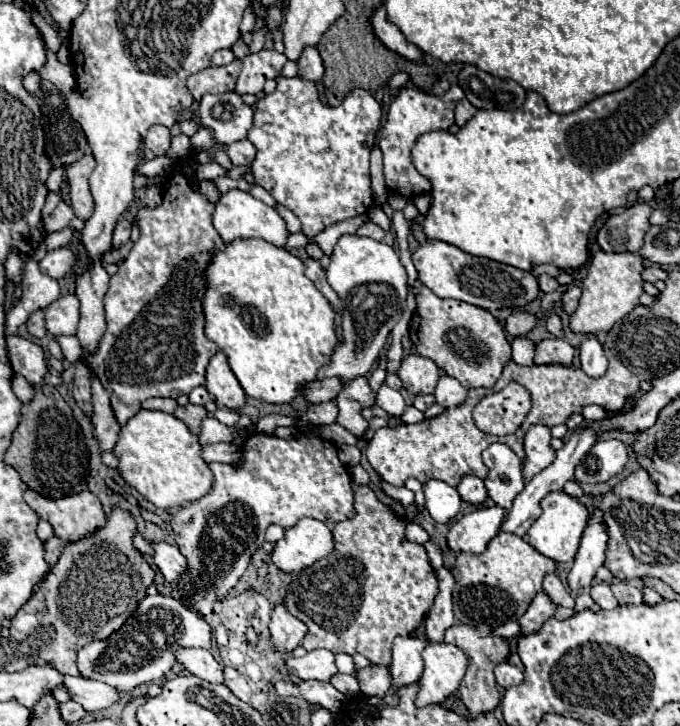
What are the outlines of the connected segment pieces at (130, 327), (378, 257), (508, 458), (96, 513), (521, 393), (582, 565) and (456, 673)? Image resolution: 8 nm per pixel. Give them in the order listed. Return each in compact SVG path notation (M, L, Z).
M175 166L171 176L179 176L179 180L167 184L163 204L143 208L135 216L135 224L141 226L141 236L133 244L129 256L119 264L119 272L111 276L109 292L105 294L107 330L95 352L83 354L83 362L89 366L91 374L109 392L113 414L121 426L139 412L143 400L153 396L177 398L179 394L189 394L195 386L201 386L205 382L209 358L217 352L215 342L207 340L203 334L203 270L211 260L211 252L223 250L225 244L211 224L213 204L187 184L181 166Z
M357 234L341 236L327 268L327 282L337 292L343 304L341 312L341 340L333 348L329 362L319 368L317 378L341 378L351 382L367 376L375 366L393 326L405 310L407 274L399 256L385 242L363 238Z
M501 442L491 444L487 450L483 450L481 456L485 466L489 468L489 474L485 478L489 496L495 500L495 504L511 510L513 500L525 486L521 476L521 458L507 444Z
M25 490L23 494L25 502L31 506L31 510L41 518L47 520L53 526L53 532L57 538L61 538L63 542L77 542L85 536L89 536L91 532L95 532L97 528L103 528L107 524L107 516L103 512L103 506L99 502L99 498L95 494L91 494L89 490L83 490L79 494L73 494L71 498L59 498L59 500L49 500L43 498L39 494L35 494L33 490Z
M509 382L501 392L485 396L475 412L473 420L479 430L495 436L513 434L531 410L531 394L517 384Z
M595 508L587 520L579 552L569 572L569 586L573 590L587 588L593 582L597 568L605 562L607 540L609 540L609 534L605 526L605 514L601 508Z
M429 644L423 650L423 660L425 668L419 678L417 708L441 704L445 698L453 696L467 670L465 654L451 644Z

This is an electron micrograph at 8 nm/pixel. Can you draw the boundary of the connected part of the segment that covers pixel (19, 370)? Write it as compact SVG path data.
M7 336L7 354L13 372L23 376L31 386L37 386L45 378L47 374L45 352L37 344L21 336Z

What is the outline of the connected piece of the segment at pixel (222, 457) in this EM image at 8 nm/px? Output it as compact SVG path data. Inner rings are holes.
M207 444L207 446L203 446L201 456L207 464L209 462L227 462L227 464L231 464L231 462L239 462L243 452L235 444Z

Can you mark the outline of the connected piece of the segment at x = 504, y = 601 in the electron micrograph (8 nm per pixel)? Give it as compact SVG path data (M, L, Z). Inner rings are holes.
M499 532L489 542L489 546L483 554L475 556L475 554L461 552L457 556L457 564L455 564L457 586L453 588L455 618L463 624L473 624L473 626L477 626L481 622L487 622L489 626L501 626L501 624L505 624L505 620L519 620L525 614L525 610L529 608L533 596L541 590L543 576L549 572L555 572L555 562L551 558L539 554L529 542L525 542L519 536L509 534L509 532Z

